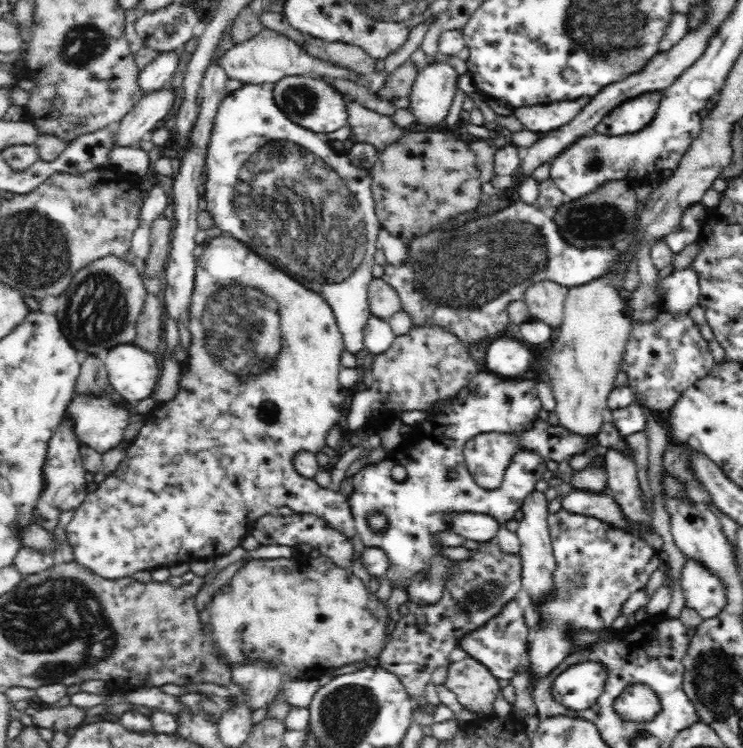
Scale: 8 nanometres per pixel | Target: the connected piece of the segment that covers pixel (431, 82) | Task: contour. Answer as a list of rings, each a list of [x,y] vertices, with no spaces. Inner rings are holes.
[[[432,61],[417,73],[410,91],[410,107],[414,112],[417,122],[428,127],[439,126],[445,122],[448,108],[454,102],[456,90],[458,89],[458,78],[460,74],[454,66],[448,62]]]

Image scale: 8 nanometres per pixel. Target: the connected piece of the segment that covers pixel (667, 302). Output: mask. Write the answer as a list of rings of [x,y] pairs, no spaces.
[[[694,268],[674,270],[657,282],[661,308],[672,314],[686,314],[694,304],[699,304],[699,278]]]

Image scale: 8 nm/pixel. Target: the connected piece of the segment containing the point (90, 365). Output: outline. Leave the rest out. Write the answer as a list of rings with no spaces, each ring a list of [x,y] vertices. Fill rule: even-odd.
[[[90,355],[81,365],[81,371],[75,384],[75,391],[77,393],[104,394],[104,396],[110,398],[110,401],[123,403],[116,396],[114,387],[110,384],[101,356]]]

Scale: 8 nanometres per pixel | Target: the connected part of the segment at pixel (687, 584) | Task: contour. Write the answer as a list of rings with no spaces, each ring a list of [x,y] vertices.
[[[687,559],[680,570],[680,589],[685,607],[703,620],[718,617],[727,604],[723,580],[694,559]]]

